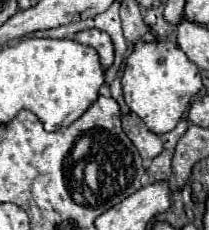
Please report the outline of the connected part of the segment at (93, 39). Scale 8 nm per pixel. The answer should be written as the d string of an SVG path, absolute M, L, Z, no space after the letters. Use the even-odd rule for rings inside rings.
M82 30L76 34L74 38L76 42L80 44L86 44L86 46L92 46L98 50L100 54L100 62L104 68L110 68L114 64L114 46L112 46L112 38L108 34L104 34L102 30Z

